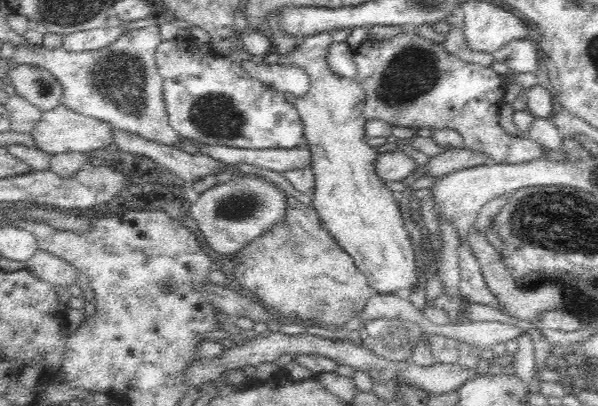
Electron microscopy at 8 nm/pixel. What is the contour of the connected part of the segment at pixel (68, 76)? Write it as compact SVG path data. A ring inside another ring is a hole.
M158 24L133 29L122 34L112 45L96 51L73 52L62 46L36 52L28 46L16 47L16 65L36 65L47 69L64 88L62 106L84 116L108 123L147 141L168 147L180 145L180 137L168 122L164 106L163 79L155 60L157 47L164 41Z

